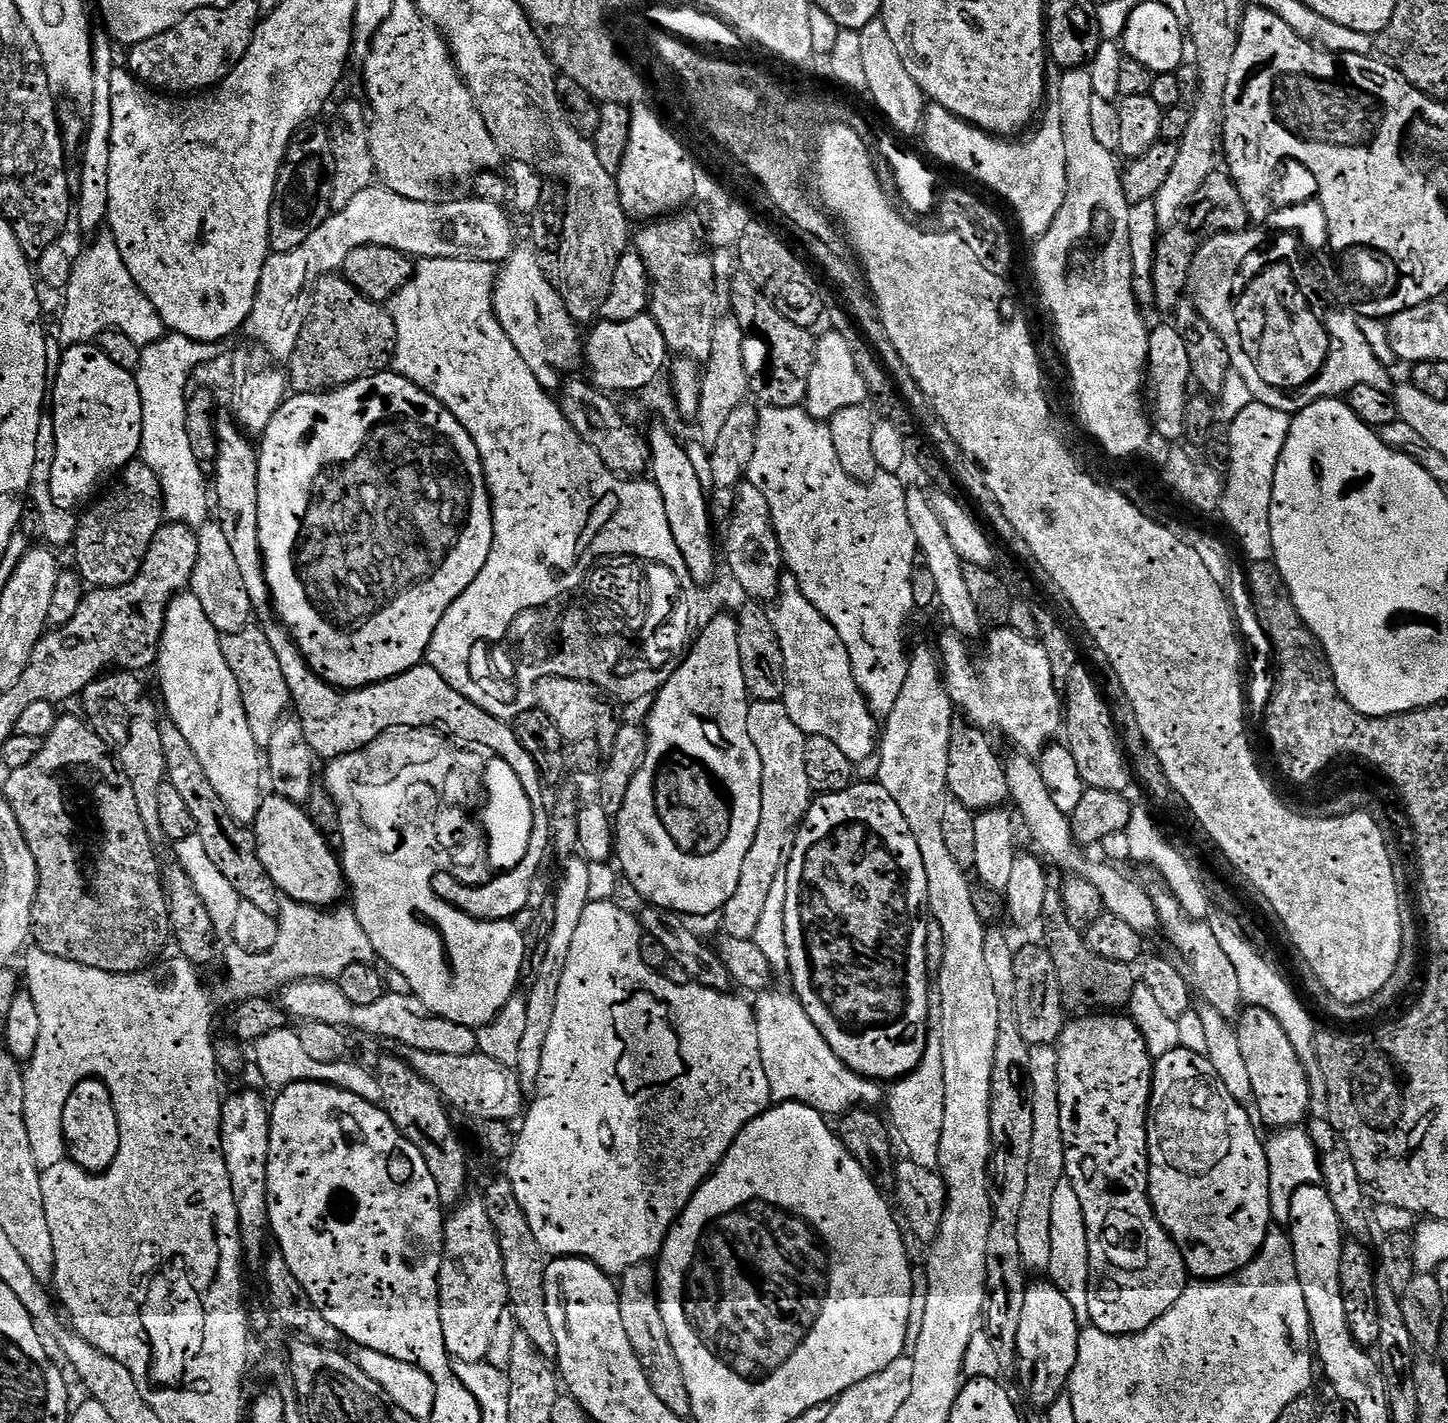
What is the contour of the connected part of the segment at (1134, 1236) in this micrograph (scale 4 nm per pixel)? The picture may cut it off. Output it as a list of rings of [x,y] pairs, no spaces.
[[[1112,1014],[1116,1016],[1084,1016],[1081,1020],[1069,1019],[1061,1030],[1058,1041],[1058,1051],[1056,1057],[1058,1058],[1058,1086],[1060,1087],[1060,1125],[1062,1126],[1062,1134],[1064,1135],[1064,1146],[1067,1149],[1064,1158],[1064,1171],[1067,1179],[1072,1181],[1074,1190],[1078,1190],[1078,1198],[1082,1202],[1084,1210],[1084,1217],[1087,1222],[1088,1230],[1088,1249],[1090,1250],[1090,1270],[1092,1275],[1090,1277],[1090,1295],[1086,1305],[1086,1311],[1090,1319],[1091,1327],[1102,1330],[1106,1334],[1114,1334],[1115,1336],[1135,1336],[1138,1332],[1145,1332],[1154,1322],[1158,1322],[1158,1318],[1162,1318],[1166,1314],[1166,1310],[1170,1310],[1174,1306],[1174,1302],[1178,1302],[1178,1298],[1182,1298],[1185,1288],[1190,1283],[1190,1273],[1188,1267],[1184,1264],[1184,1254],[1176,1245],[1175,1240],[1169,1236],[1168,1231],[1160,1225],[1160,1218],[1156,1215],[1156,1209],[1153,1208],[1151,1199],[1148,1194],[1148,1129],[1150,1127],[1150,1105],[1152,1103],[1152,1080],[1154,1073],[1154,1057],[1148,1052],[1147,1042],[1143,1033],[1140,1032],[1140,1026],[1135,1021],[1124,1014]]]

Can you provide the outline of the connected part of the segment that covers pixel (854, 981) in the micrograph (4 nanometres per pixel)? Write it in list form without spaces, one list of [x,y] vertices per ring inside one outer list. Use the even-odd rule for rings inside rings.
[[[856,782],[852,787],[844,788],[840,792],[817,795],[808,807],[802,828],[804,831],[802,840],[803,843],[804,840],[808,843],[808,849],[805,850],[802,860],[804,909],[800,912],[800,920],[804,923],[804,944],[808,947],[808,960],[812,963],[812,984],[816,987],[821,1002],[832,1011],[832,1016],[818,1016],[817,1025],[837,1055],[850,1068],[875,1081],[895,1082],[902,1076],[902,1071],[899,1070],[900,1058],[896,1054],[906,1048],[914,1047],[918,1042],[918,1030],[913,1022],[914,1014],[924,1014],[928,1010],[928,924],[924,921],[924,914],[926,918],[926,905],[929,899],[922,842],[911,832],[911,826],[898,804],[894,802],[894,798],[878,782],[872,784]]]

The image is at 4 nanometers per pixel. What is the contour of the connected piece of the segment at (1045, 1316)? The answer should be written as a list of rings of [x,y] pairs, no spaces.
[[[1051,1282],[1029,1283],[1026,1302],[1022,1306],[1022,1326],[1018,1326],[1019,1359],[1032,1368],[1028,1376],[1028,1396],[1036,1404],[1049,1406],[1066,1392],[1068,1379],[1078,1358],[1078,1338],[1082,1321],[1076,1317],[1077,1305],[1066,1298],[1062,1289]]]

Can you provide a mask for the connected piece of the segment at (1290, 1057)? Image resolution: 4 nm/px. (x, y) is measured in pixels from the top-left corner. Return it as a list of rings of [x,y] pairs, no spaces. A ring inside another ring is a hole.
[[[1245,1007],[1235,1021],[1238,1043],[1246,1060],[1247,1073],[1257,1096],[1255,1111],[1272,1130],[1299,1125],[1308,1107],[1313,1107],[1308,1074],[1283,1025],[1266,1008]]]

